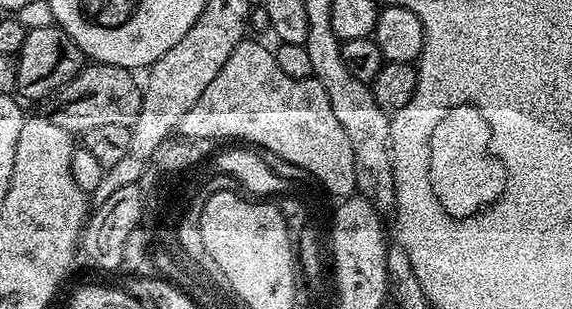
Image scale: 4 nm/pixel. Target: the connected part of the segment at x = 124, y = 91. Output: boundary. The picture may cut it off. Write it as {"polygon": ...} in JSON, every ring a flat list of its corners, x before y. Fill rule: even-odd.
{"polygon":[[83,65,82,71,53,95,48,117,52,124,64,128,72,136,81,136,88,128,100,128,104,124,131,127,142,111,142,86,139,79,137,82,134,78,137,77,131,71,119,66]]}

